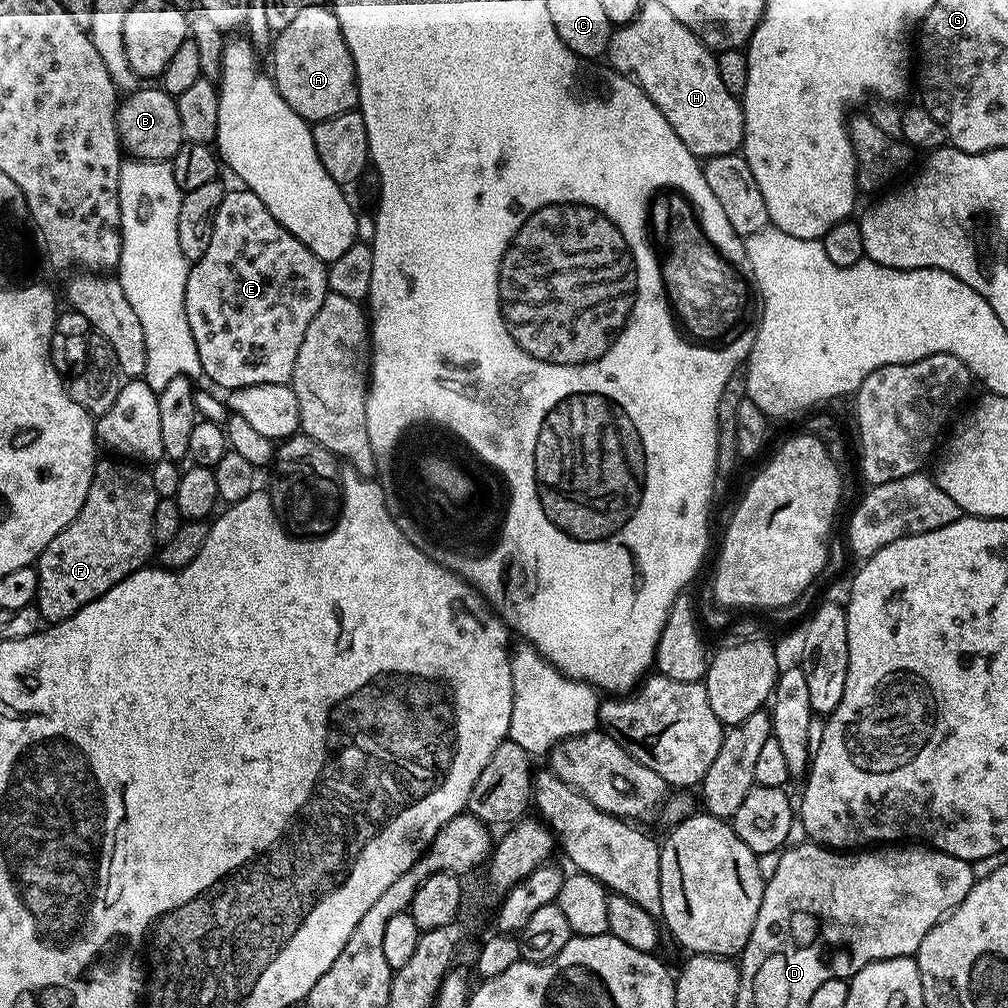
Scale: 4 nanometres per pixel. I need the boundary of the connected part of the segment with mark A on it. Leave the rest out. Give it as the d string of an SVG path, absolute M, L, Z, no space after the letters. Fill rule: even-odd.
M316 3L314 6L297 8L291 16L287 17L284 29L280 33L275 33L270 44L272 52L272 76L274 87L279 92L280 97L295 110L299 116L309 122L319 122L329 120L331 116L338 115L339 112L347 112L354 104L354 89L356 87L356 67L352 65L352 55L348 49L348 44L344 40L344 35L340 29L340 23L336 13L331 7L323 3Z

